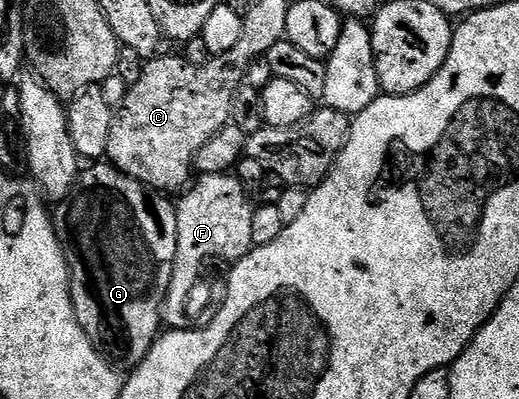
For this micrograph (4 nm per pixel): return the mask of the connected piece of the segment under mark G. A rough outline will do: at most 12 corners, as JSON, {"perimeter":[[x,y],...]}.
{"perimeter":[[89,165],[55,203],[78,324],[135,368],[162,330],[176,206]]}

